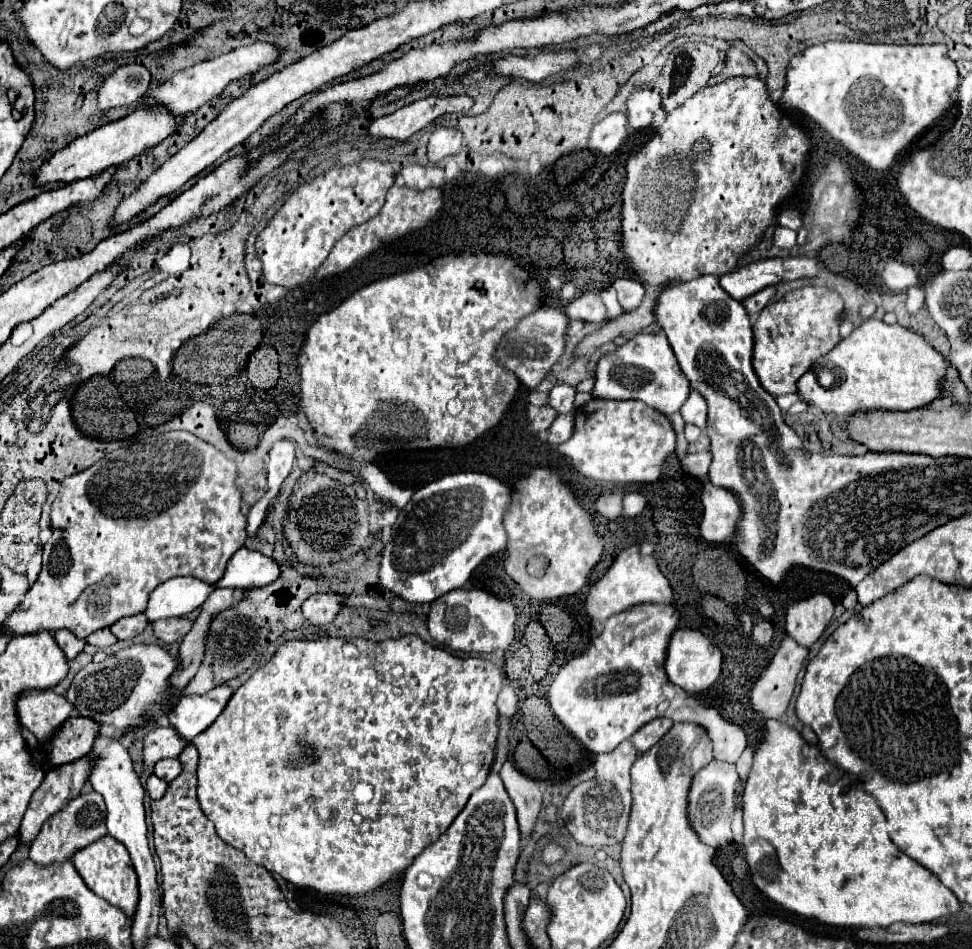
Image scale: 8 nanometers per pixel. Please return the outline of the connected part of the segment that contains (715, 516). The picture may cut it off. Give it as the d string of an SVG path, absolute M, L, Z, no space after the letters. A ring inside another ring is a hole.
M713 483L703 487L703 519L699 523L699 533L709 543L725 543L733 537L735 525L741 517L739 499L731 491L723 491Z

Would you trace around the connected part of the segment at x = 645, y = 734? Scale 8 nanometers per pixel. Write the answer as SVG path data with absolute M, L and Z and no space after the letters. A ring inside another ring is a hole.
M655 719L655 721L649 721L647 725L643 725L633 737L631 737L631 743L635 745L635 749L639 753L645 753L647 749L651 749L653 745L657 745L661 741L661 737L673 727L673 721L671 719Z

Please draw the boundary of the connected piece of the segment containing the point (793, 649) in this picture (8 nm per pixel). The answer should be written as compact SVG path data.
M785 637L781 641L781 647L779 651L775 653L775 657L771 659L769 667L761 673L761 677L755 681L755 687L753 687L753 693L751 693L751 707L753 711L759 715L761 721L767 721L767 719L779 719L785 711L787 711L787 705L789 705L789 699L793 695L793 689L795 689L795 677L797 673L801 671L801 665L807 657L807 647L801 647L797 645L791 637Z

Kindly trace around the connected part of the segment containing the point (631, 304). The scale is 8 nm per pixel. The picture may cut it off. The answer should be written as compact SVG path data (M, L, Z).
M615 279L613 287L615 287L615 291L619 295L619 303L621 303L621 307L625 311L635 309L645 297L643 285L639 281L635 281L635 279Z

